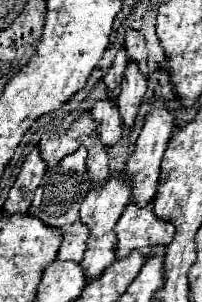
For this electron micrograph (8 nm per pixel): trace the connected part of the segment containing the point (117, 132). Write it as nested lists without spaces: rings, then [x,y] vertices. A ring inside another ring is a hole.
[[[110,99],[98,101],[96,107],[92,109],[92,117],[96,123],[96,133],[100,141],[104,143],[104,147],[116,145],[122,137],[122,123],[120,123],[120,113],[114,101]]]

